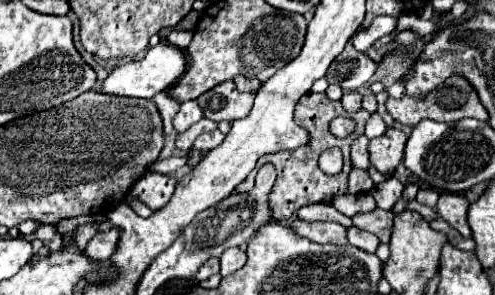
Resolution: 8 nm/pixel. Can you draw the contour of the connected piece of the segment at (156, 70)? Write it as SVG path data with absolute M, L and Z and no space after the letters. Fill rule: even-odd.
M160 42L158 46L150 48L142 60L126 62L122 66L114 68L108 74L108 78L102 84L98 84L94 90L112 94L112 96L126 96L126 98L152 98L154 94L168 90L184 74L184 70L186 70L184 52L166 42Z

